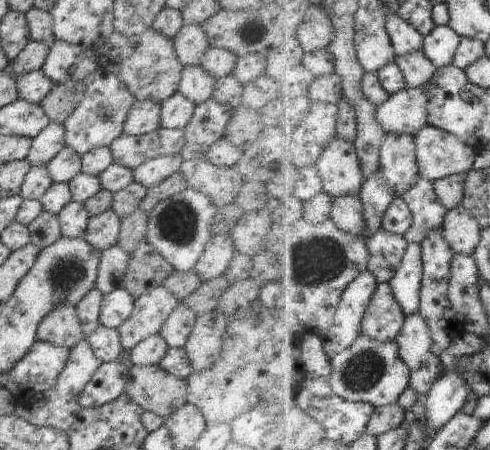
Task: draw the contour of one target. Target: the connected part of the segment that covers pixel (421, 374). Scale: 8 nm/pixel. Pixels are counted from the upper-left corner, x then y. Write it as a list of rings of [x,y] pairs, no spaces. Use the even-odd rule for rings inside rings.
[[[418,311],[407,316],[406,324],[398,337],[402,358],[412,371],[412,387],[420,398],[427,397],[446,368],[434,351],[434,336],[430,323]]]

